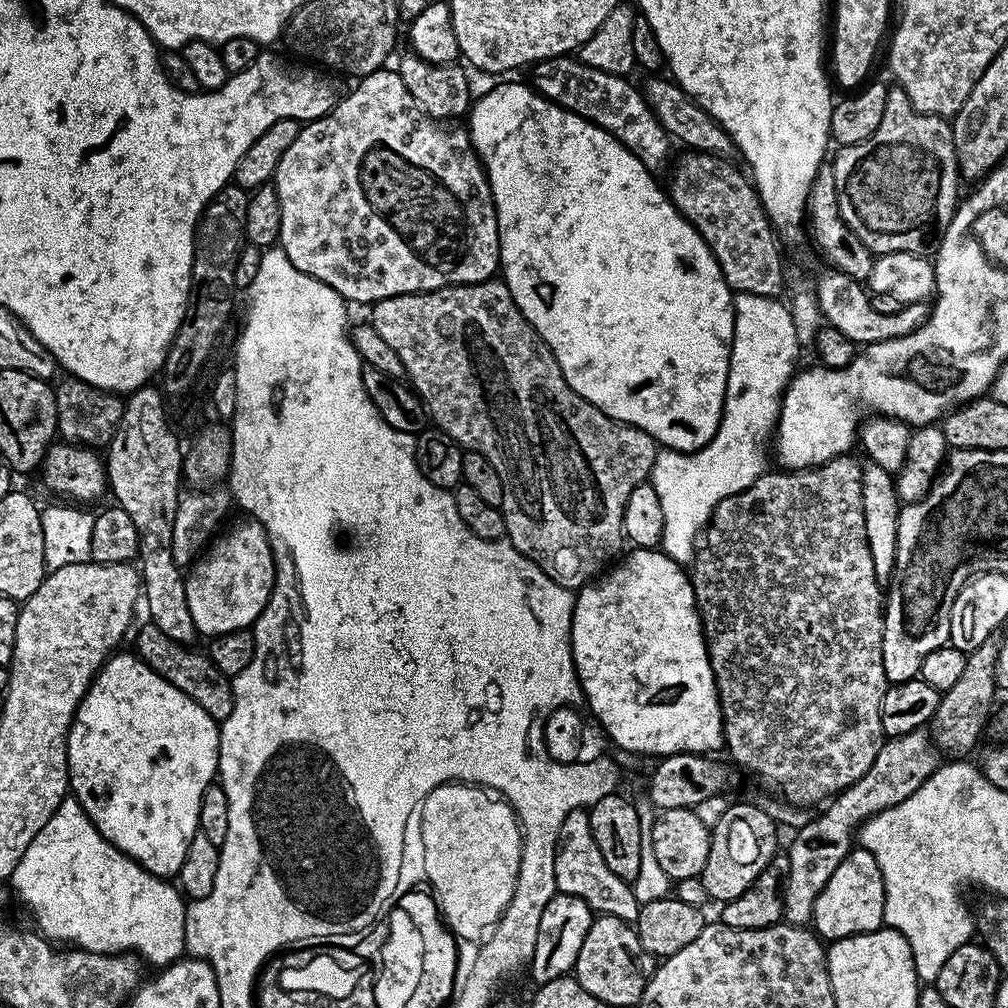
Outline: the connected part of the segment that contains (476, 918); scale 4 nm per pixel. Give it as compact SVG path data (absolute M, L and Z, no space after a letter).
M442 782L423 797L418 823L424 827L428 872L436 880L445 923L459 939L479 941L502 917L515 892L522 847L515 809L479 785Z

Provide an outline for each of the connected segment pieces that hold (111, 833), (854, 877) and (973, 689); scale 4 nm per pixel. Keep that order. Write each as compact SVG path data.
M117 651L108 657L96 674L96 679L88 688L88 693L80 700L76 717L68 731L68 783L71 795L82 806L82 810L90 818L92 825L124 855L142 865L150 874L161 878L172 878L179 873L182 862L186 862L186 850L190 850L190 842L200 827L198 822L198 806L202 806L202 793L217 779L220 767L220 730L217 721L202 710L194 698L182 694L178 686L166 682L153 668L146 666L140 657L131 651Z
M859 846L853 847L838 870L830 874L826 886L822 886L811 923L828 942L856 936L859 932L874 932L884 924L884 879L878 862L874 862L874 854Z
M989 642L978 646L973 652L967 653L966 670L958 677L958 682L950 686L940 697L940 705L930 721L930 735L941 753L949 752L952 758L964 758L976 744L984 724L976 715L983 710L998 692L996 686L996 650L997 645Z

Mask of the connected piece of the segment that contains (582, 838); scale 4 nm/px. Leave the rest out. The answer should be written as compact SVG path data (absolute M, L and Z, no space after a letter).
M584 808L570 810L570 814L566 814L566 822L562 822L556 843L554 878L557 892L582 898L592 907L593 913L616 916L619 920L629 922L635 922L638 918L641 904L634 898L632 885L629 881L618 878L618 874L614 874L610 866L606 866L606 858L602 858L602 850L598 850L598 842L594 842L590 818Z

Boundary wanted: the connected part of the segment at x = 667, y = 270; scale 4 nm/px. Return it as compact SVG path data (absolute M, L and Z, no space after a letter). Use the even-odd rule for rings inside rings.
M527 83L524 84L500 84L497 88L490 89L481 100L479 97L473 103L466 116L466 121L468 120L468 124L466 123L468 138L472 142L472 147L475 148L477 156L480 158L480 163L484 166L484 173L488 175L488 185L492 191L492 201L496 207L496 221L498 222L498 234L500 235L500 268L502 269L502 276L504 272L503 283L510 290L512 301L516 304L518 311L528 319L532 329L544 339L546 346L554 354L554 358L558 362L558 366L562 370L566 382L579 396L586 398L586 402L590 402L596 408L601 408L610 419L621 420L623 424L633 424L635 428L641 428L643 432L649 432L657 445L663 446L665 449L673 452L698 452L700 449L705 448L716 436L716 432L720 428L720 417L724 415L724 395L728 389L728 367L730 366L732 335L734 334L734 322L736 321L734 293L728 287L724 272L718 266L714 254L708 249L708 243L697 234L696 227L677 212L667 191L661 185L659 188L652 181L655 180L653 173L646 170L644 163L634 153L626 150L626 146L622 146L622 142L618 142L616 137L610 135L605 128L591 124L589 120L582 118L578 114L574 114L568 108L562 108L559 104L553 104L551 100L540 95L535 88L529 86Z

